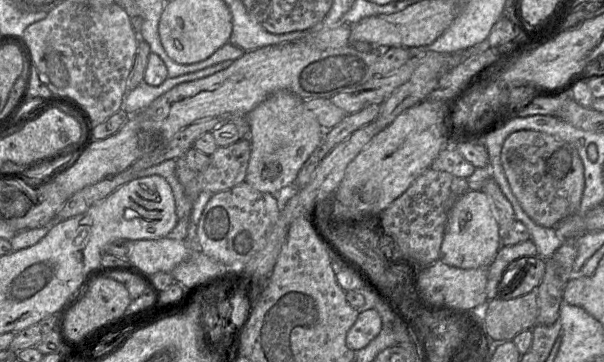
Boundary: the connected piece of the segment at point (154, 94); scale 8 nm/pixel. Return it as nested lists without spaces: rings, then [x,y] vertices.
[[[224,61],[199,71],[182,74],[176,77],[168,77],[158,86],[151,86],[142,80],[135,89],[125,95],[122,102],[122,109],[129,115],[134,115],[176,85],[207,77],[227,68],[232,62],[233,61]]]

